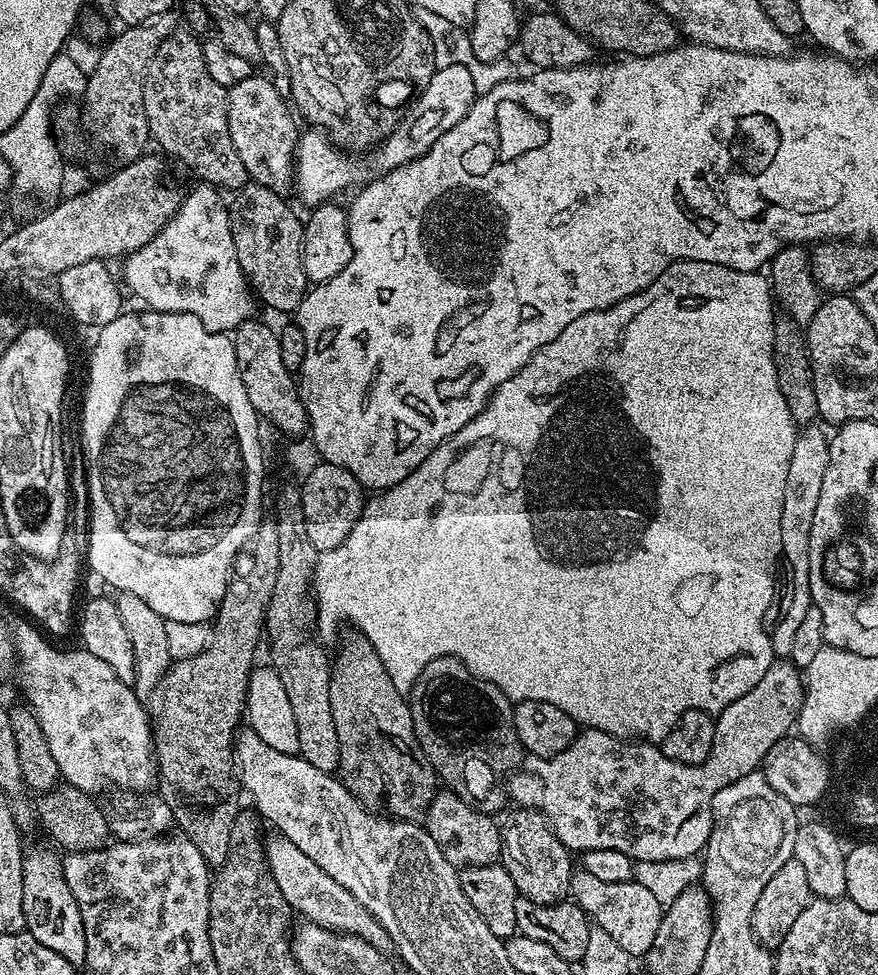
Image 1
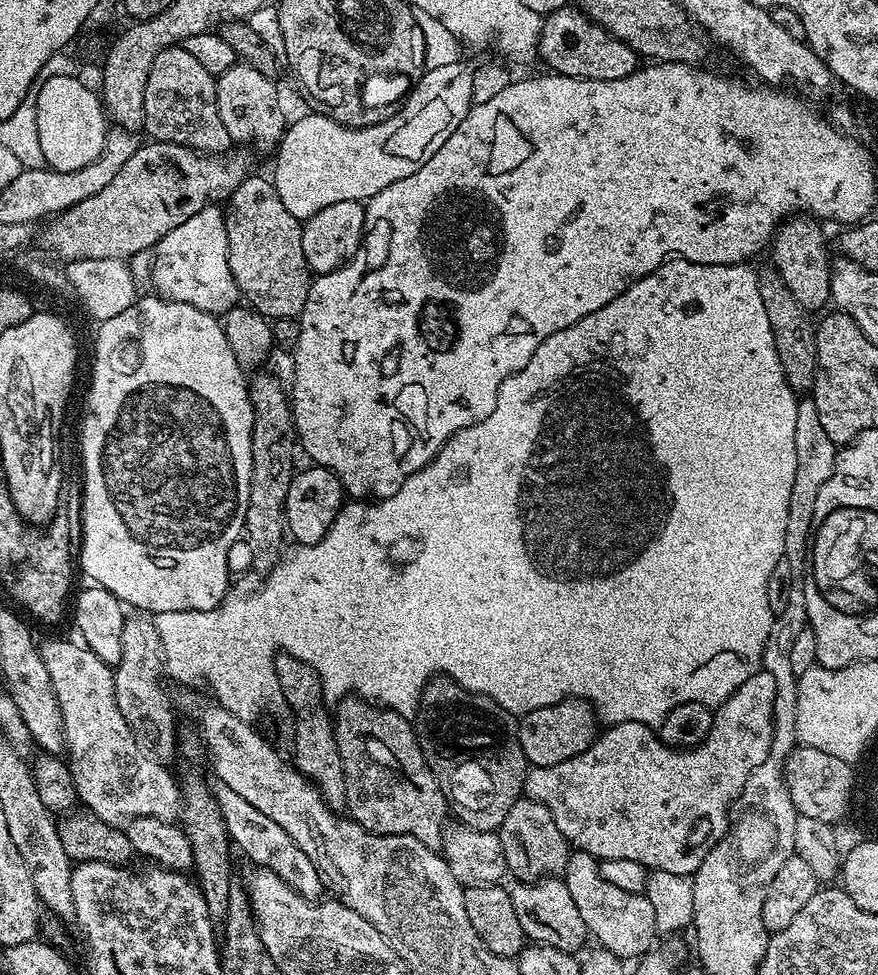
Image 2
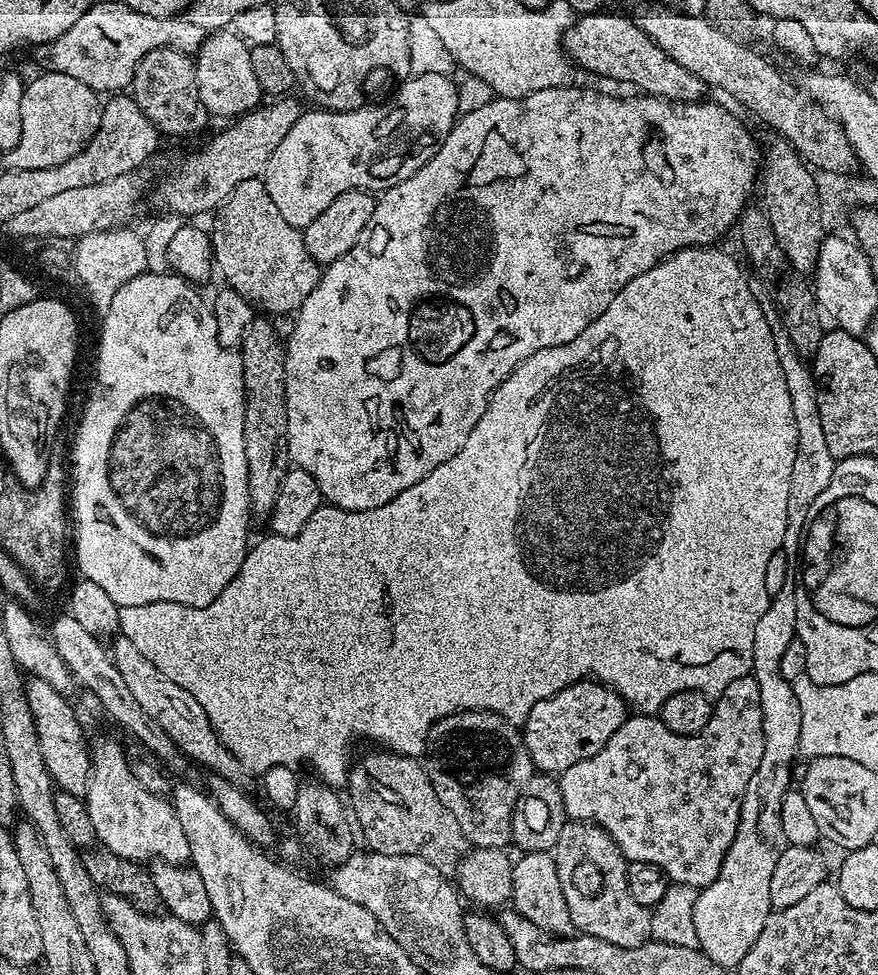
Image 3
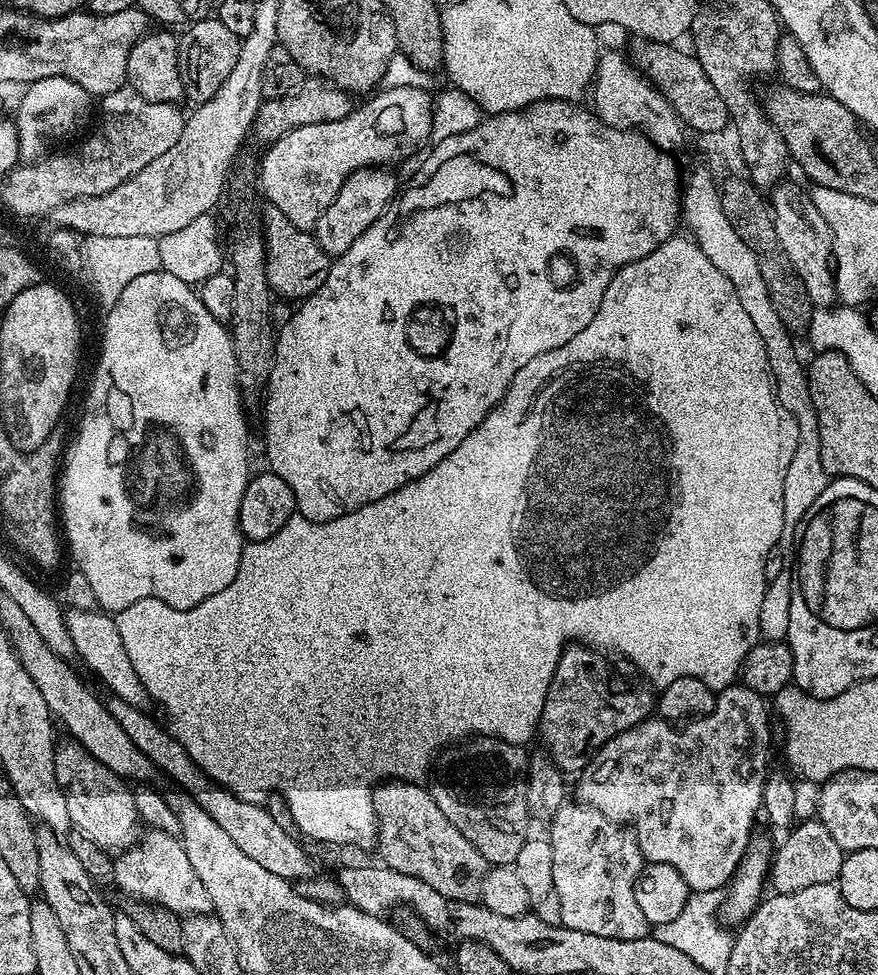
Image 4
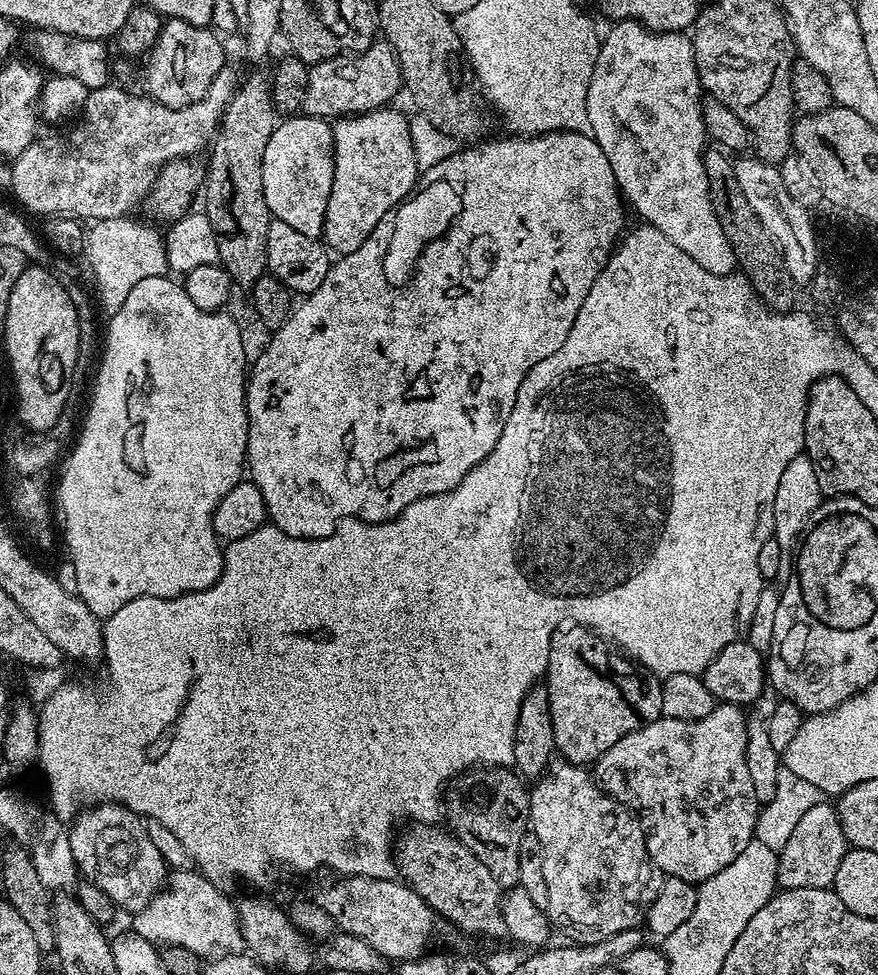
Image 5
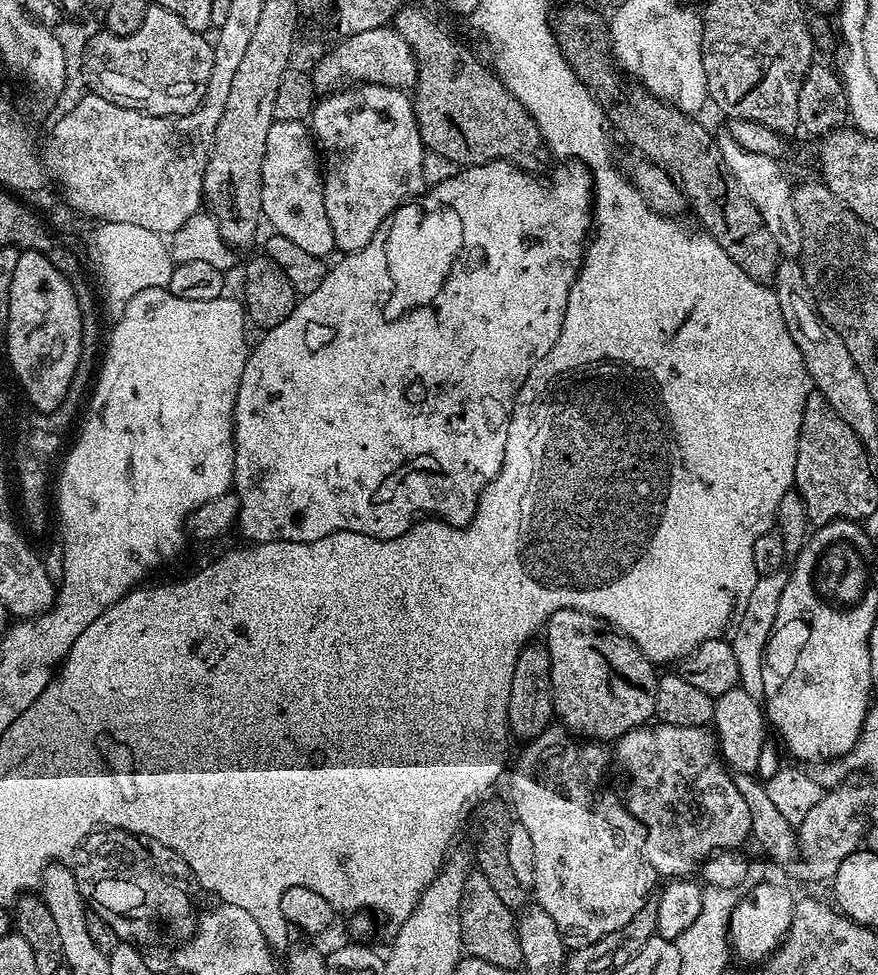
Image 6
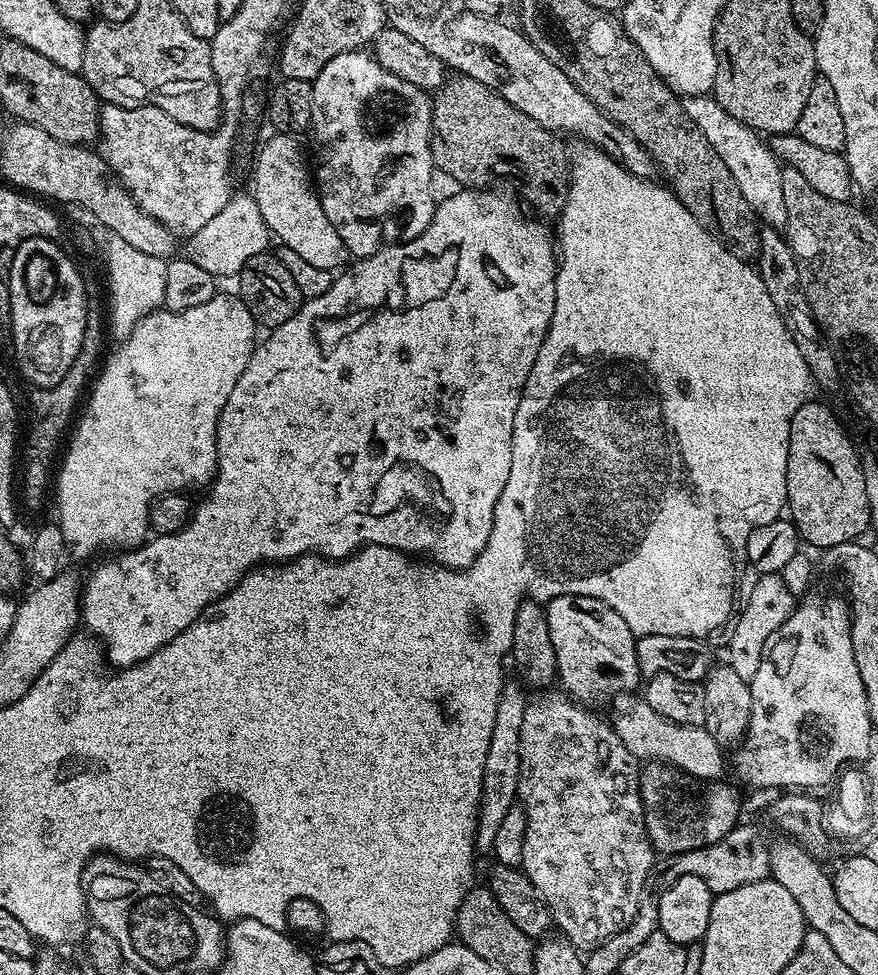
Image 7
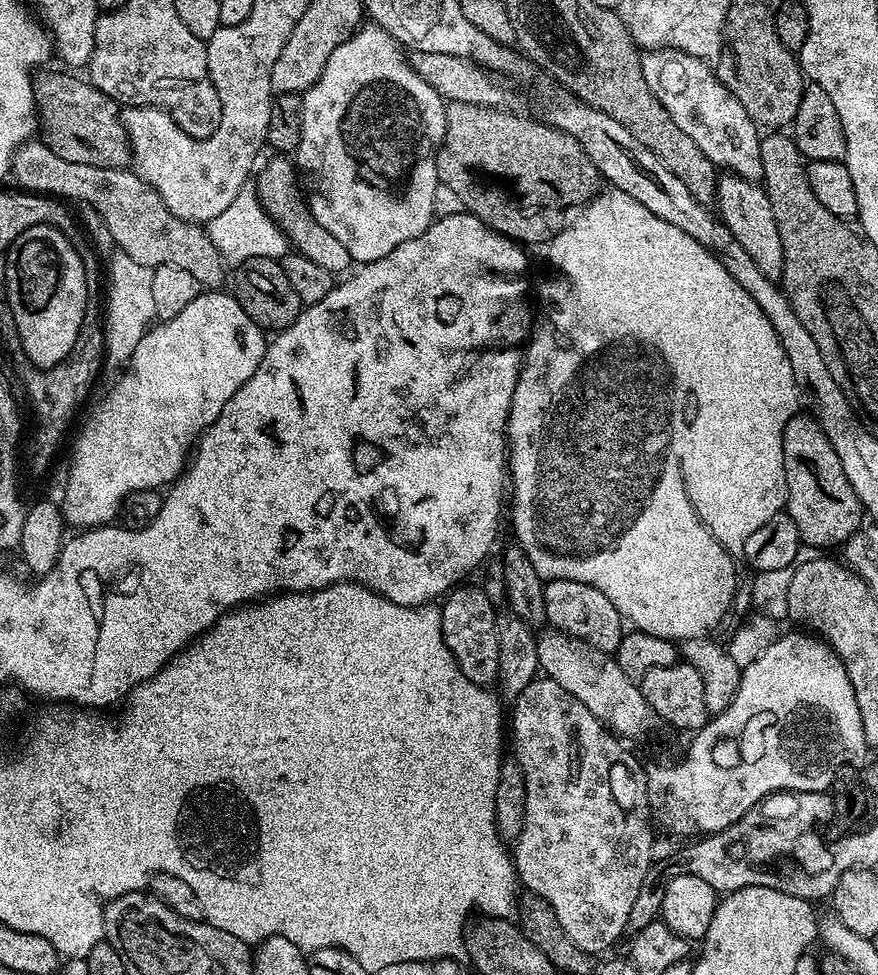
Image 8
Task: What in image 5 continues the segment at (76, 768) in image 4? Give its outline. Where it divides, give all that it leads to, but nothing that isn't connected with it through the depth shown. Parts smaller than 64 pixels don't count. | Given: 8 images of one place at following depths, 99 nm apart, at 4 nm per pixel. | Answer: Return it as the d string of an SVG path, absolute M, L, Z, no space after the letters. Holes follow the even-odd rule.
M100 802L94 807L97 808L92 808L89 812L81 811L71 821L68 828L70 850L74 854L74 862L79 875L85 881L97 884L112 899L113 905L120 907L121 904L128 911L128 914L143 912L144 907L156 897L156 893L161 891L166 884L166 872L164 876L166 863L157 846L154 846L150 840L145 817L140 816L137 812L130 811L123 804Z

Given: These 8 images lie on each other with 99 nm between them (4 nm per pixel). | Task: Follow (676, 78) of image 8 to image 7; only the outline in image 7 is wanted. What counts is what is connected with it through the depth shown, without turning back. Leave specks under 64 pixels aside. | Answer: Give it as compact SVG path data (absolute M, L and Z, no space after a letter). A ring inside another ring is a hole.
M690 96L683 101L686 114L690 122L704 135L706 142L726 162L726 170L738 182L738 190L742 190L742 198L746 198L749 208L769 228L783 229L786 222L786 202L782 198L782 167L779 160L772 153L769 141L750 126L738 122L734 114L726 114L715 96Z

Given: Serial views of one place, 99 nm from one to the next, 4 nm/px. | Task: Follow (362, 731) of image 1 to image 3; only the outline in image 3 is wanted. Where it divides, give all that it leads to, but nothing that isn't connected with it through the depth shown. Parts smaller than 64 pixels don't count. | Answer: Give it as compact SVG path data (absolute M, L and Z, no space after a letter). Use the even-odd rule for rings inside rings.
M387 750L372 751L376 752L366 753L349 767L346 785L350 811L356 817L363 839L364 836L368 839L367 847L384 854L417 856L439 872L455 873L465 854L466 841L458 818L434 794L427 767L411 756L399 756Z

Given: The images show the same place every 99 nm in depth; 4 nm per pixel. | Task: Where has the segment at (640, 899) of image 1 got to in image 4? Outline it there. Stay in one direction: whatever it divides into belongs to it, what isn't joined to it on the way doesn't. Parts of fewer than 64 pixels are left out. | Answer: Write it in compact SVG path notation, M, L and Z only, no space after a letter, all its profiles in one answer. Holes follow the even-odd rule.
M565 802L557 812L551 813L552 825L546 838L554 850L554 890L558 890L560 923L570 930L582 930L585 934L602 934L602 938L633 940L649 935L650 925L642 918L642 910L634 898L634 882L646 861L631 828L606 818L588 804Z

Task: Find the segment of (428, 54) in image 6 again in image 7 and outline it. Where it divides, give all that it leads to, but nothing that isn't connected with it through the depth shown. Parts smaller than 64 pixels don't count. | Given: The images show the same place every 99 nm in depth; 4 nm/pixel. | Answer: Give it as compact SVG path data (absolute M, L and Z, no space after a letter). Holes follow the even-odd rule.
M452 74L445 79L442 87L437 88L434 95L431 97L432 101L432 163L435 167L446 170L446 174L450 174L454 178L458 178L458 182L465 189L479 190L489 187L493 183L491 172L501 172L504 176L509 176L512 180L517 180L520 183L519 195L523 197L525 201L529 200L538 211L539 215L553 216L553 218L559 217L564 204L567 202L567 194L569 188L569 157L570 152L567 148L564 149L564 144L559 135L555 132L551 132L548 128L538 126L538 122L534 122L534 118L530 118L530 114L522 114L522 110L514 110L514 106L510 106L510 102L506 102L506 98L502 98L494 90L490 90L490 86L482 86L482 82L474 82L474 78L469 76L462 76L459 74Z

